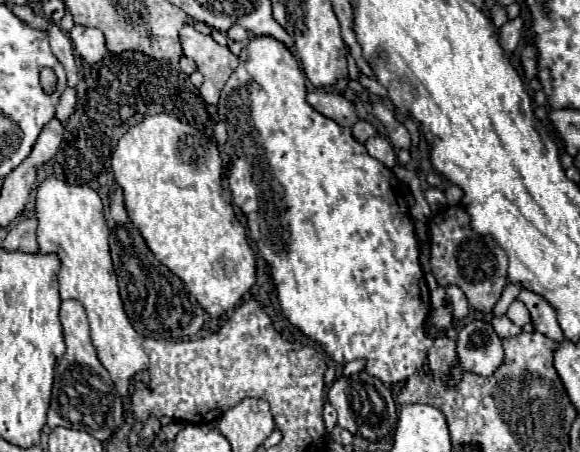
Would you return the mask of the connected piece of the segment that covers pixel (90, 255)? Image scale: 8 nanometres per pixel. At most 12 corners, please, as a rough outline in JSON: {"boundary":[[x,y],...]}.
{"boundary":[[51,173],[37,187],[39,251],[61,299],[83,303],[117,391],[147,369],[119,297],[103,201]]}

